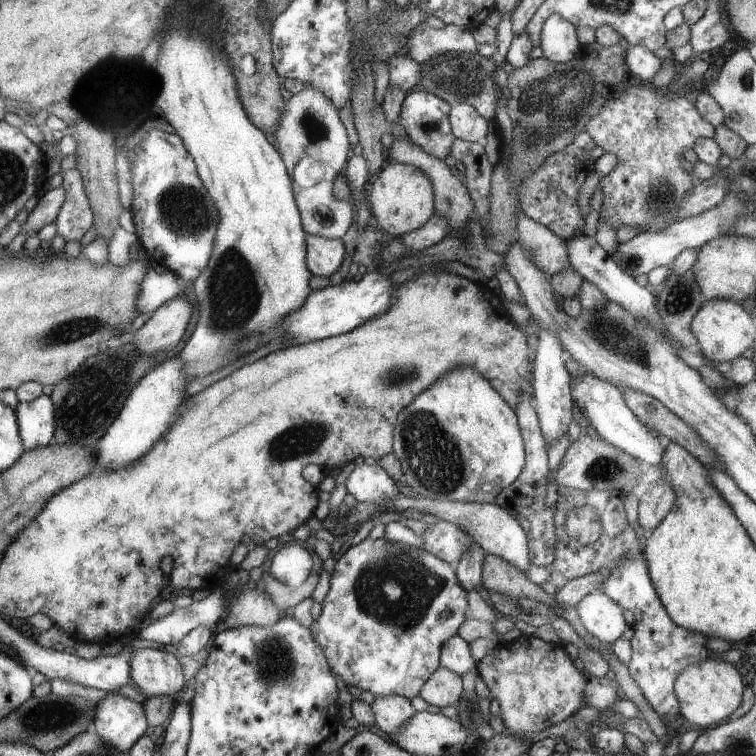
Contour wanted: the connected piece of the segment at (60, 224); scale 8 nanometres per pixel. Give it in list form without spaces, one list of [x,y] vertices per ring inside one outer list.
[[[78,169],[61,170],[66,200],[60,208],[57,220],[57,234],[67,241],[87,240],[94,224],[94,210],[89,196],[82,184],[82,176]]]

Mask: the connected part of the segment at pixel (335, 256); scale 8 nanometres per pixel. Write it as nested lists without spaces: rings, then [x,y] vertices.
[[[308,235],[306,257],[310,272],[320,278],[329,278],[342,266],[345,245],[341,239],[324,239]]]

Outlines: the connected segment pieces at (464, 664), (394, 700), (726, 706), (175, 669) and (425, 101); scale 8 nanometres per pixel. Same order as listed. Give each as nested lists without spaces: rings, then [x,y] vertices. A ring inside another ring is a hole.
[[[452,636],[442,648],[441,667],[463,677],[477,670],[478,661],[470,649],[470,644],[460,636]]]
[[[378,696],[371,708],[375,713],[377,729],[385,737],[398,732],[398,728],[404,728],[416,714],[412,700],[404,696]]]
[[[709,657],[700,664],[692,664],[692,666],[684,668],[674,682],[674,693],[680,702],[680,715],[688,721],[690,727],[696,729],[707,730],[711,726],[716,726],[728,720],[729,716],[738,709],[740,702],[742,702],[742,690],[744,690],[744,682],[742,682],[742,676],[740,676],[738,668],[734,664],[713,660]]]
[[[144,648],[131,654],[131,683],[140,687],[149,697],[178,697],[187,685],[183,667],[179,658],[156,648]]]
[[[419,89],[408,92],[402,102],[399,117],[406,133],[419,148],[422,148],[429,156],[443,160],[450,154],[450,148],[453,148],[455,138],[452,125],[449,122],[451,111],[452,105],[446,100]]]

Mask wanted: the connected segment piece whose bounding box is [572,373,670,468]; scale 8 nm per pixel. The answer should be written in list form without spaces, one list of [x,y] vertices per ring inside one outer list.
[[[588,373],[584,376],[572,375],[572,399],[573,403],[580,408],[582,416],[590,422],[590,426],[604,440],[618,446],[620,450],[631,455],[634,459],[640,459],[651,466],[660,468],[660,462],[664,460],[664,452],[669,446],[669,439],[647,428],[632,413],[632,410],[624,402],[624,394],[616,388],[616,385],[599,380]]]

